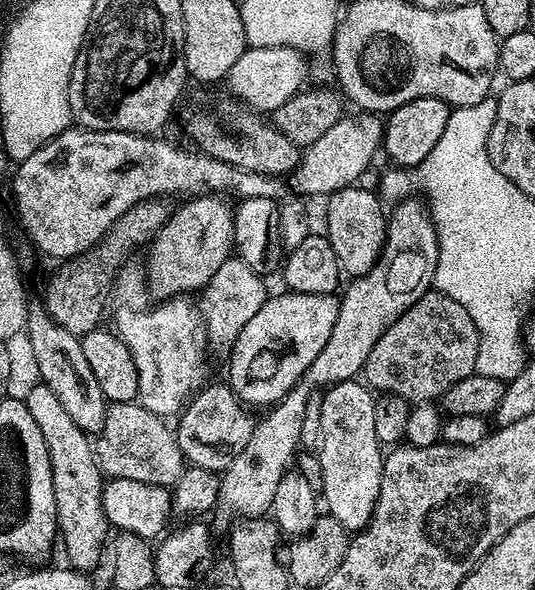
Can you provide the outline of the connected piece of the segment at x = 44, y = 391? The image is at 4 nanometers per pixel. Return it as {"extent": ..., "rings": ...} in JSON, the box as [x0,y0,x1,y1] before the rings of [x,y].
{"extent":[24,383,110,572],"rings":[[[35,383],[24,394],[24,400],[32,419],[36,419],[36,427],[40,427],[40,435],[44,435],[44,447],[48,447],[58,533],[69,559],[67,562],[79,572],[89,572],[99,563],[106,533],[110,531],[102,503],[102,466],[95,457],[91,438],[83,429],[76,427],[68,411],[64,411],[60,398],[52,392],[52,387]]]}

